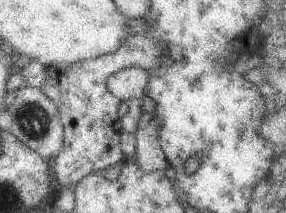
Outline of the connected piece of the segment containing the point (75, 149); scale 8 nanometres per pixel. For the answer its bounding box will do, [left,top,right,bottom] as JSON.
[40,34,160,188]

